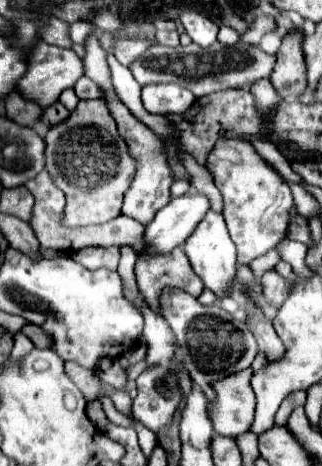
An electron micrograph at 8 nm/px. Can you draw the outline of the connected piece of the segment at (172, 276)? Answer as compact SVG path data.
M174 248L170 256L160 256L158 260L136 262L136 282L140 294L156 312L166 288L178 288L188 294L200 294L204 290L200 276L190 268L190 260L186 260L182 248Z

